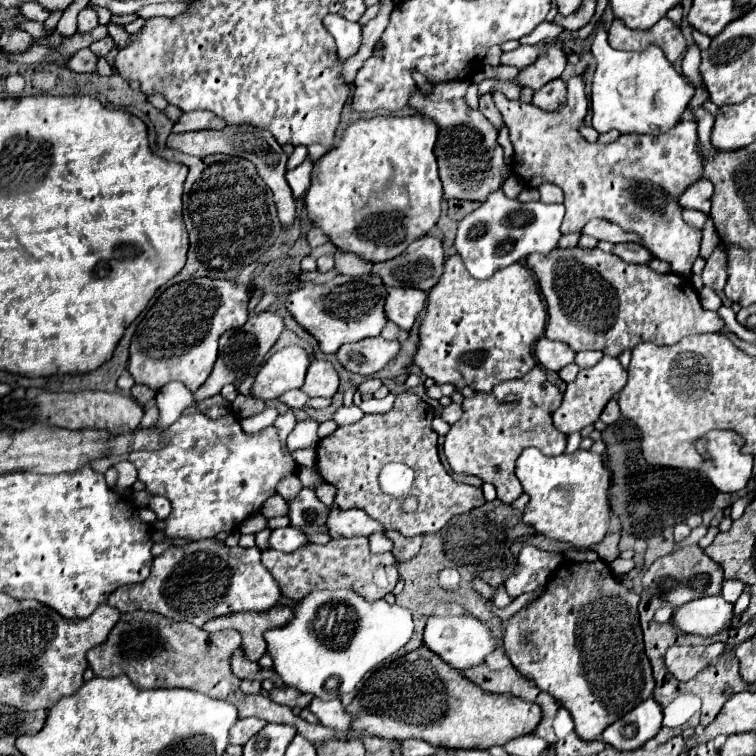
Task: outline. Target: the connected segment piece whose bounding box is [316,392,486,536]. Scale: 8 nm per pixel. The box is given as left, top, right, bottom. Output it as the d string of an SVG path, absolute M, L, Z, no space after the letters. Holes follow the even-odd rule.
M402 392L390 412L366 414L362 420L338 426L334 434L322 438L316 448L316 470L324 482L336 488L334 504L344 510L360 508L386 530L396 530L402 536L440 532L450 518L482 506L486 500L480 488L458 484L444 470L438 458L438 434L430 428L432 418L432 408L420 396ZM388 462L402 462L416 472L412 496L416 496L418 508L414 512L404 512L400 498L388 496L380 490L378 474Z

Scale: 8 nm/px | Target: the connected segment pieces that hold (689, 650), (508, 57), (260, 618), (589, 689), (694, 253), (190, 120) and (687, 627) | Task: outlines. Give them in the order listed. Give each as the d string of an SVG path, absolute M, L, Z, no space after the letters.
M698 644L698 646L672 646L668 648L664 660L668 672L674 678L686 682L694 678L702 668L710 664L712 658L720 656L726 650L724 644Z
M538 42L534 46L518 46L516 50L502 54L502 64L510 64L522 70L530 66L534 60L538 60L542 54L544 54L544 42Z
M278 604L276 608L270 608L268 612L236 612L232 616L220 616L216 620L208 620L202 628L208 632L234 628L242 634L242 650L244 656L256 662L262 654L266 654L264 644L264 632L270 628L284 626L292 620L292 608Z
M596 560L596 562L564 562L552 576L552 580L544 586L542 594L536 596L528 606L524 606L520 612L516 612L510 620L508 620L508 626L506 626L506 632L504 632L504 650L506 650L506 656L512 660L512 664L516 666L516 670L520 674L524 674L528 680L532 680L540 690L552 694L556 698L556 702L560 706L564 706L572 718L574 718L574 728L576 728L576 734L582 738L582 740L598 740L604 732L604 728L608 724L612 724L612 720L618 720L620 716L624 716L626 712L630 712L634 706L636 706L636 696L638 696L638 704L648 700L652 696L652 690L654 690L654 676L652 676L652 666L650 666L650 660L644 652L644 642L642 642L642 628L640 628L640 620L638 620L638 602L640 602L640 596L626 588L610 570L610 566L602 560Z
M580 76L568 80L568 104L564 104L558 112L540 110L534 104L524 104L520 100L508 100L502 92L492 94L496 108L504 116L504 122L510 130L510 140L514 146L512 156L512 172L522 178L528 186L542 186L544 182L552 182L560 186L566 194L566 218L562 222L562 234L580 232L584 224L592 218L604 218L628 232L636 232L644 244L652 250L652 254L672 266L674 274L690 276L690 268L698 258L700 250L700 230L688 226L682 220L682 208L678 204L678 196L696 180L702 178L702 160L696 152L696 122L678 122L664 134L658 136L620 136L612 144L590 144L578 132L578 126L584 122L588 100L586 100L586 84Z
M192 110L192 112L184 112L180 116L180 120L174 124L172 132L194 132L200 128L224 128L224 120L216 118L212 112L208 110Z
M704 596L674 608L672 624L686 634L708 638L726 630L732 616L732 604L726 602L722 596Z

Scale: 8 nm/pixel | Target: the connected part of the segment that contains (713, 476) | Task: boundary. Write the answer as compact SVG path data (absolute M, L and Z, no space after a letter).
M710 430L702 438L694 442L698 454L704 458L704 464L700 468L700 474L714 484L716 490L720 492L738 492L742 490L750 476L752 476L752 466L754 466L754 456L752 454L742 454L744 438L732 430Z

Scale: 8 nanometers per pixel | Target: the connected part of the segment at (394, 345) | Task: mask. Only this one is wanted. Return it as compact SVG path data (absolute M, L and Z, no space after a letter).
M376 336L346 344L336 352L336 356L348 372L370 376L382 370L398 354L398 350L400 344L396 340L384 340L382 336Z

